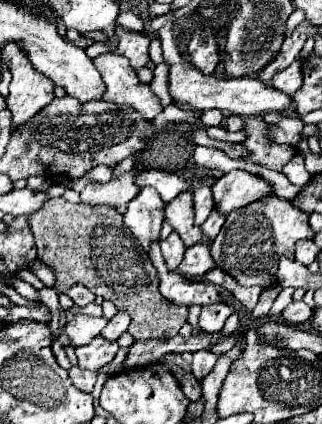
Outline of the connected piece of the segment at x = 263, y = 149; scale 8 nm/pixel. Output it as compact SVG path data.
M262 117L248 121L248 125L244 123L244 133L248 135L244 145L250 151L250 161L268 169L282 169L282 165L296 153L292 145L278 145L268 139L268 125L262 121Z

